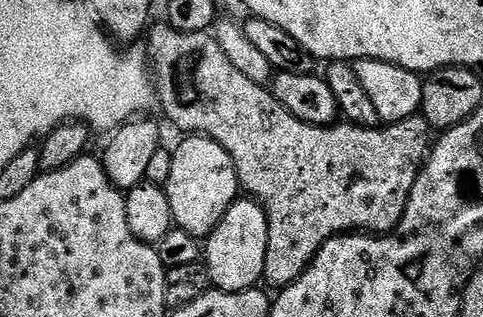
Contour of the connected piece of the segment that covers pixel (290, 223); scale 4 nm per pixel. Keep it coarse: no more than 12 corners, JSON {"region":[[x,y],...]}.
{"region":[[210,32],[145,37],[157,105],[229,151],[266,284],[395,229],[422,115],[301,123]]}

